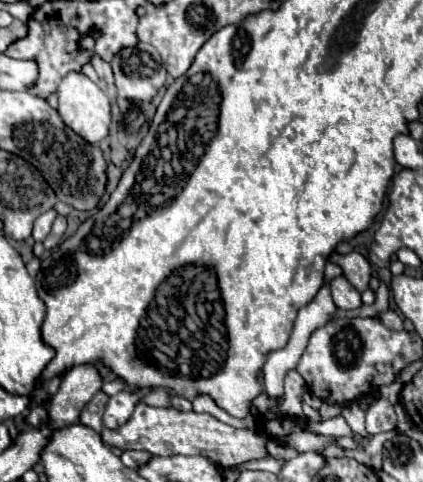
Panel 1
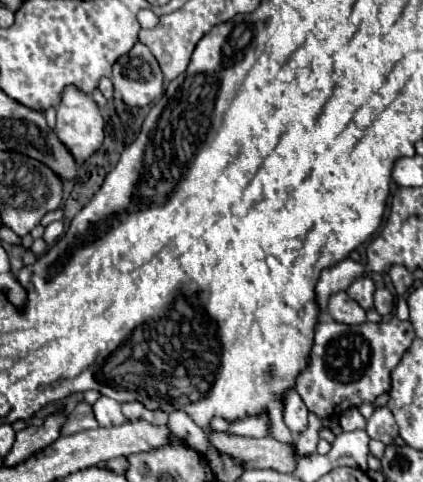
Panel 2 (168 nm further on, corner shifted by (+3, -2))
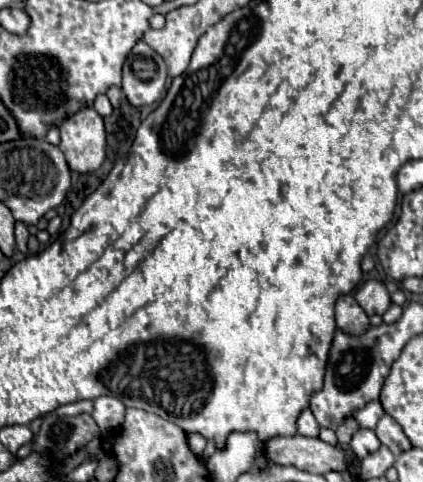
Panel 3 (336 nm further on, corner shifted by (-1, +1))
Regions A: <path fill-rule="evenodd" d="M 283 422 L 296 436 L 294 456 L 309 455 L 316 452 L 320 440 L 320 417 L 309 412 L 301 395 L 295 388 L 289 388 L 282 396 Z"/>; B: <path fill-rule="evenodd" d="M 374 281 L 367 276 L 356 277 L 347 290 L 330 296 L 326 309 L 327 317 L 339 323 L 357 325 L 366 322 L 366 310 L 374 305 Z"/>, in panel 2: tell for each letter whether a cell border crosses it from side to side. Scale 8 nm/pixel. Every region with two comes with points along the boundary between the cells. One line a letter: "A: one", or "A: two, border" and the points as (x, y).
A: two, border (309, 412), (307, 414), (306, 427), (295, 435)
B: two, border (346, 290), (351, 297), (366, 309)

